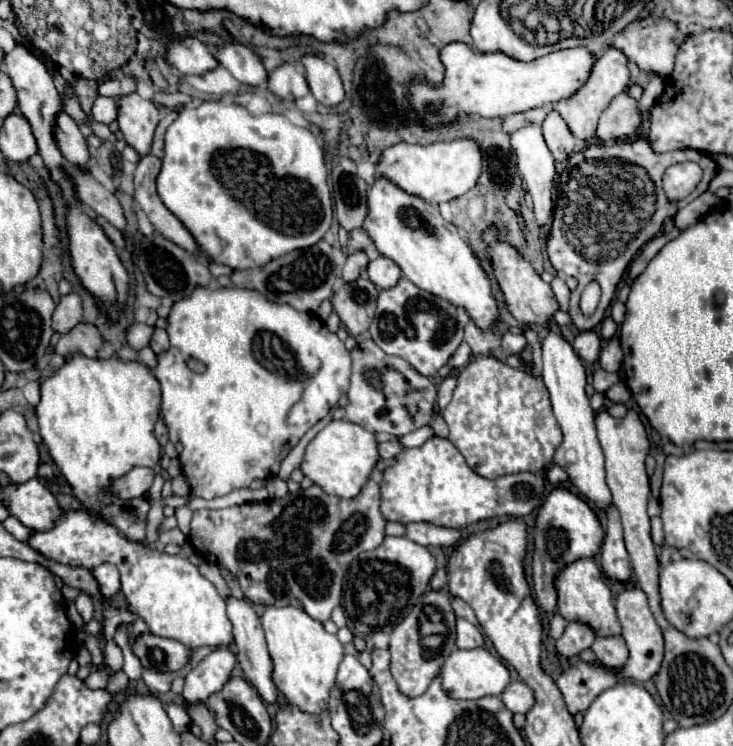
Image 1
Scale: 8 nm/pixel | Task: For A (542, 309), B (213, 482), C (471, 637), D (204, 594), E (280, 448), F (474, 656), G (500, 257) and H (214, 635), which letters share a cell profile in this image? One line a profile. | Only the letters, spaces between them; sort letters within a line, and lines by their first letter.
A G
B E
C
D H
F

